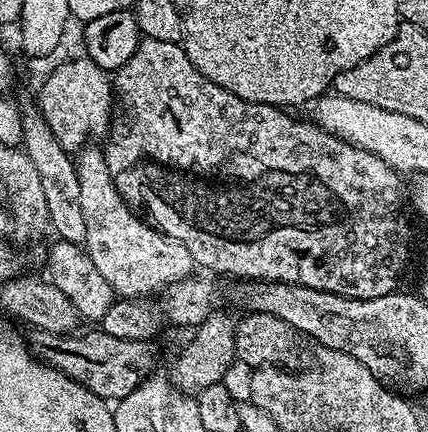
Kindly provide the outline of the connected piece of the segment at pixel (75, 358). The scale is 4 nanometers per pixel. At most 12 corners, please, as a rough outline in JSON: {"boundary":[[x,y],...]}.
{"boundary":[[33,330],[41,363],[100,400],[154,375],[150,341]]}

